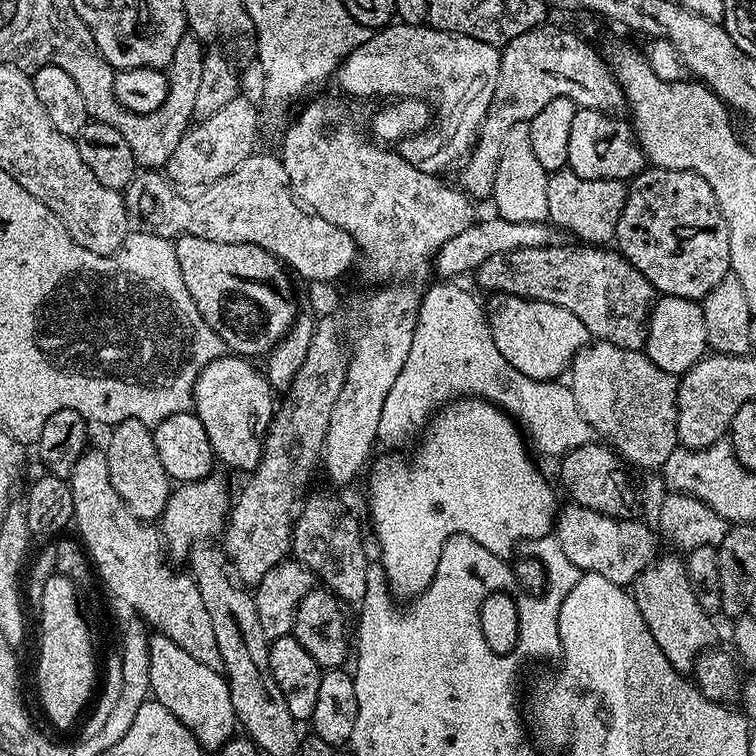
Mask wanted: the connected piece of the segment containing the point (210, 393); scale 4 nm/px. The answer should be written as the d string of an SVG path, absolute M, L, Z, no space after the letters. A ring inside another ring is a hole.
M225 354L214 362L210 362L198 374L196 385L192 391L192 402L194 411L206 426L206 438L210 438L213 457L224 464L229 464L232 468L237 468L243 474L250 474L258 466L258 462L264 453L264 435L268 433L268 427L272 421L274 411L274 400L272 396L274 390L268 384L267 375L255 368L251 359L237 356L235 354Z

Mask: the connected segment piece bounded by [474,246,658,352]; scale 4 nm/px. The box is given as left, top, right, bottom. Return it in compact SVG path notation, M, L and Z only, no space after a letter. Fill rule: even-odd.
M556 247L523 248L506 254L493 254L476 267L474 279L488 294L554 302L554 306L570 310L570 314L586 326L589 337L605 344L641 351L648 336L652 305L658 296L652 283L611 247Z

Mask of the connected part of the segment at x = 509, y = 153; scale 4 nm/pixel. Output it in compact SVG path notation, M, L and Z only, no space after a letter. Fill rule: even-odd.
M515 123L510 126L502 146L502 153L499 159L498 170L495 172L495 186L493 188L492 203L494 202L498 212L497 217L510 222L540 222L548 220L547 209L547 185L549 173L539 165L538 158L534 157L534 150L531 145L529 123Z

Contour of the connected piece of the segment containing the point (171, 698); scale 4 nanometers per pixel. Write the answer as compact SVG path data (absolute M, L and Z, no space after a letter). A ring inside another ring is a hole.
M159 634L153 635L149 644L149 686L151 695L174 718L178 718L194 734L197 742L209 753L215 754L238 732L234 702L230 702L227 679L217 669L202 666L198 658L190 658L178 642Z

